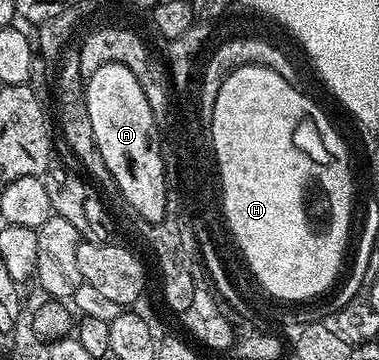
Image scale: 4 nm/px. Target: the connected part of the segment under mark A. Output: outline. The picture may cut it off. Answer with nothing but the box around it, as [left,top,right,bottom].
[85,63,167,223]

